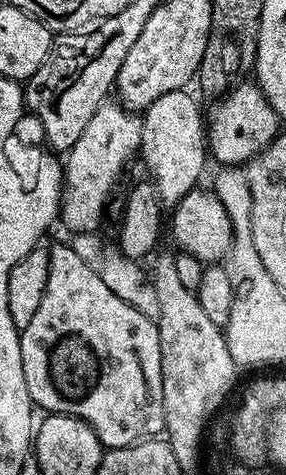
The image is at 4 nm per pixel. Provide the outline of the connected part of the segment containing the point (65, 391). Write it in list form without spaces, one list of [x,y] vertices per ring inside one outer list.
[[[70,245],[52,247],[50,251],[50,277],[46,281],[46,293],[42,297],[42,305],[38,305],[38,313],[34,313],[30,325],[20,331],[20,348],[22,349],[22,373],[26,381],[28,396],[32,398],[41,412],[54,415],[73,415],[86,420],[98,433],[101,443],[105,448],[128,447],[131,443],[138,443],[145,437],[156,437],[164,431],[164,406],[162,405],[162,353],[160,352],[160,338],[155,322],[147,319],[134,305],[126,305],[118,293],[110,293],[110,285],[102,282],[102,277],[87,259],[78,257]]]

